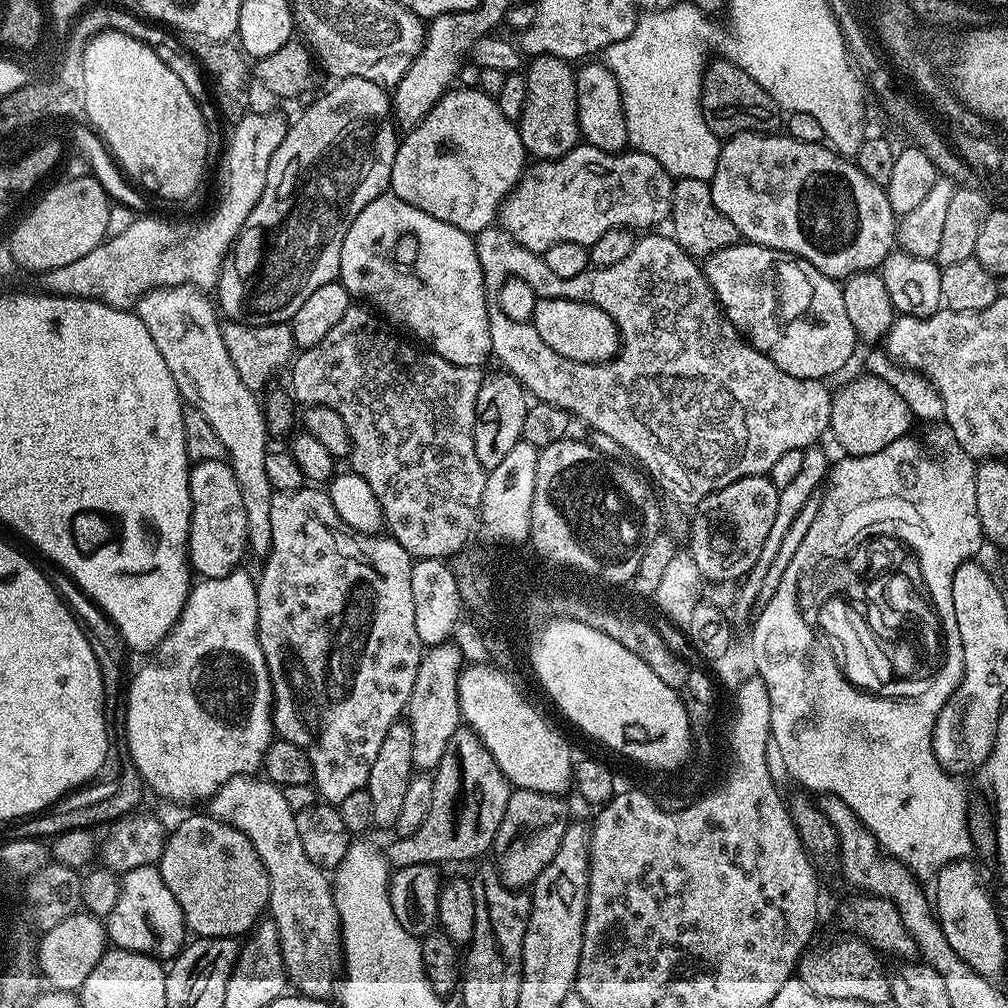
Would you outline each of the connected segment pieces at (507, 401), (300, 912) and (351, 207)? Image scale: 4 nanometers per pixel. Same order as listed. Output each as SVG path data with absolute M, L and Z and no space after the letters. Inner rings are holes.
M496 370L496 373L485 375L482 386L478 390L476 417L474 418L474 454L478 454L478 462L482 462L485 473L492 472L499 466L506 454L521 443L523 422L530 407L530 397L520 383L510 373Z
M249 774L247 776L236 776L232 780L228 780L217 790L216 795L211 800L207 801L206 808L210 815L215 820L221 820L227 824L232 824L238 830L242 830L242 834L246 834L246 838L250 838L250 842L254 846L254 850L258 850L258 858L262 858L264 868L268 871L268 908L270 909L271 919L276 921L276 927L280 930L280 951L284 954L284 971L287 979L292 980L297 984L299 991L305 996L313 998L324 998L329 995L328 991L333 991L334 980L332 984L332 960L328 956L332 956L341 951L340 947L340 919L336 913L336 907L332 901L332 890L330 887L329 877L326 875L325 869L320 868L314 862L310 862L310 858L306 858L306 850L302 850L302 842L298 839L298 826L296 825L296 813L290 810L290 806L286 806L286 798L282 791L281 785L273 784L267 778L259 778L255 780L255 775Z
M357 76L337 80L331 86L325 96L318 97L293 124L287 125L278 150L270 158L262 198L250 210L250 218L246 218L232 251L224 257L214 296L219 311L228 315L229 321L253 326L288 324L318 286L339 277L342 242L354 218L367 204L385 195L392 183L398 135L395 126L384 120L390 116L389 93L381 85Z

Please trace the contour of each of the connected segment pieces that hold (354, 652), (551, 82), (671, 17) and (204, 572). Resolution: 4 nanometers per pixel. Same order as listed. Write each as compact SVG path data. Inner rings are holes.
M305 486L299 488L296 492L278 492L275 493L270 502L270 550L268 555L263 557L262 564L264 569L261 570L260 576L258 572L258 579L256 580L256 597L258 598L258 622L256 623L256 637L258 642L262 646L262 654L266 658L266 666L268 667L268 677L272 683L272 723L275 731L278 733L279 739L289 740L294 742L294 746L304 749L308 754L308 767L312 770L312 780L314 781L314 787L318 793L321 801L327 802L333 806L338 806L342 802L342 798L347 798L349 794L354 794L354 790L365 787L368 782L368 775L370 774L370 766L374 766L374 758L378 754L378 749L382 746L382 738L386 738L386 730L390 730L390 726L397 723L405 715L408 707L408 699L410 694L414 690L414 678L418 678L418 670L420 669L420 662L422 659L422 645L418 638L418 629L414 627L414 594L410 594L410 574L412 573L412 566L414 563L413 557L408 555L408 551L402 547L396 540L391 538L385 538L385 540L377 539L375 541L376 548L384 555L384 576L376 568L371 568L368 563L376 564L380 560L380 556L376 552L368 553L364 549L365 541L361 539L357 533L353 532L351 528L347 528L342 522L342 518L338 518L338 510L334 510L334 506L330 502L327 491L321 490L316 486ZM288 648L292 651L292 656L296 659L296 665L293 666L292 672L296 675L296 681L293 682L292 688L288 688L288 672L284 669L284 659L288 656Z
M542 54L533 57L529 61L530 66L525 69L527 94L525 106L520 114L518 127L520 129L520 141L523 142L525 151L535 159L546 161L556 160L565 156L572 148L575 148L581 139L580 127L577 124L577 86L573 65L564 59L554 55Z
M678 2L673 8L666 8L662 12L641 15L636 29L628 37L606 49L606 63L614 78L618 78L622 94L629 145L635 151L650 154L650 158L657 160L673 178L711 181L718 166L722 144L719 139L712 140L712 132L704 121L707 120L706 113L700 108L700 87L706 67L704 51L712 36L711 22L693 2Z
M223 459L202 460L191 465L188 489L192 513L188 531L188 562L197 577L209 580L230 574L249 551L246 509L242 506L242 490Z

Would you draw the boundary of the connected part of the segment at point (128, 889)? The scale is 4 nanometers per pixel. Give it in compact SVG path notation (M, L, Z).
M147 864L123 873L118 902L114 902L114 910L106 917L106 936L117 948L153 958L175 957L184 947L186 929L182 910L170 890L166 890L159 867Z

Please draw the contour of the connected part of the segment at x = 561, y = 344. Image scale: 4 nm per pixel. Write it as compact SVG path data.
M539 297L530 323L550 350L579 364L608 363L620 350L617 324L604 310L588 301Z

